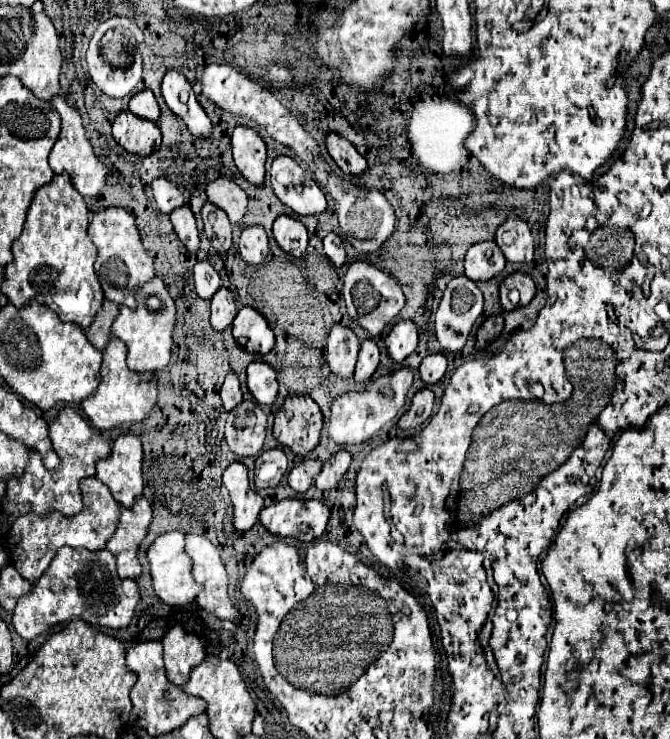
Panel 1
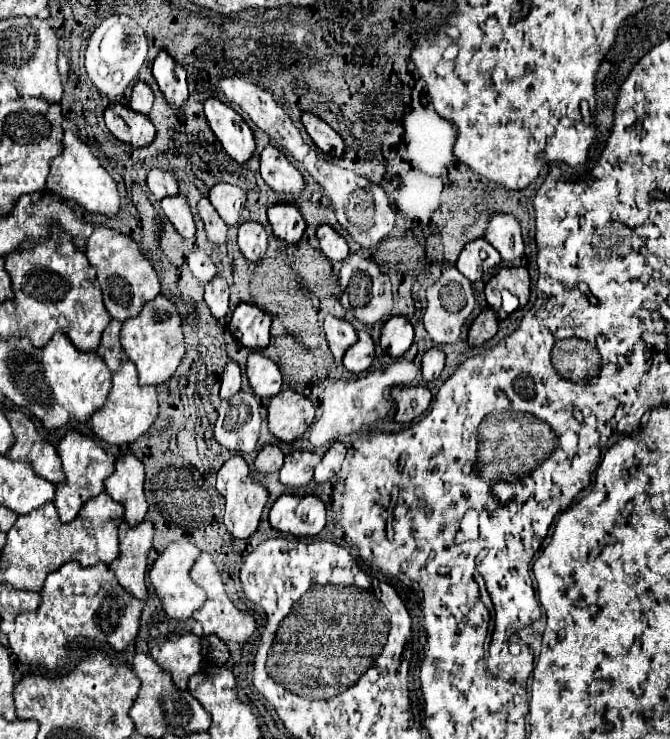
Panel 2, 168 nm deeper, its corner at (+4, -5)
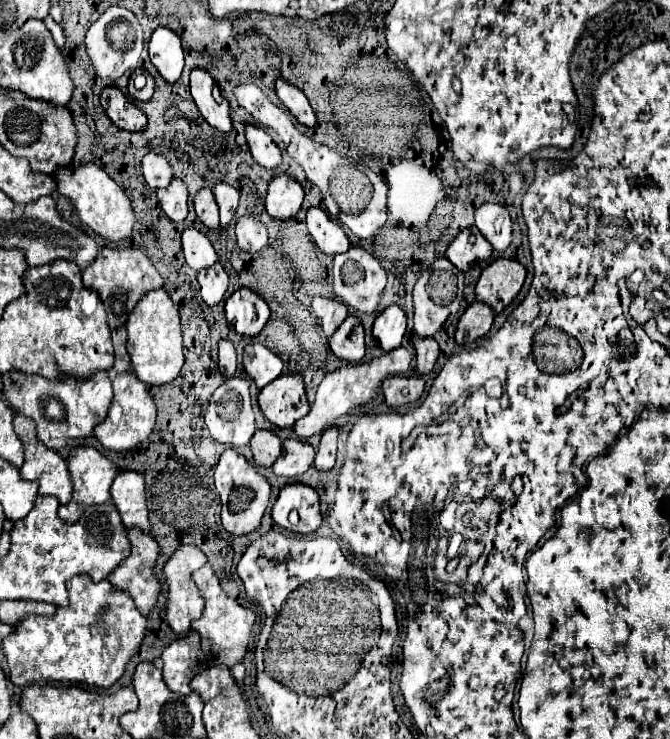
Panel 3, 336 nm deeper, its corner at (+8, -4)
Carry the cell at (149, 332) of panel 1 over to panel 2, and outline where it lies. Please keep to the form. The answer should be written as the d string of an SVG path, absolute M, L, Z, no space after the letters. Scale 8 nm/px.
M158 294L154 300L146 302L142 312L136 318L130 318L128 322L122 324L120 344L126 352L126 356L136 364L140 384L162 384L162 382L166 382L174 374L174 370L178 368L178 364L186 352L184 350L182 322L180 322L176 306L162 294Z

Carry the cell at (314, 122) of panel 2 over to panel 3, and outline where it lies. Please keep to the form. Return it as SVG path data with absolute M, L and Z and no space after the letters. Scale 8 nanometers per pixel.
M278 77L274 81L274 89L276 89L276 95L280 97L280 101L290 109L290 113L306 127L314 129L316 127L316 117L314 117L314 109L310 107L306 95L294 87L290 81L286 81L284 77Z

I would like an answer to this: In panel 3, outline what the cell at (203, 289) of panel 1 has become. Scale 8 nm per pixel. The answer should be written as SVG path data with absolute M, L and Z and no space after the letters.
M186 227L182 231L182 249L186 263L198 271L198 269L208 269L218 261L218 253L212 247L212 241L208 235L196 227Z

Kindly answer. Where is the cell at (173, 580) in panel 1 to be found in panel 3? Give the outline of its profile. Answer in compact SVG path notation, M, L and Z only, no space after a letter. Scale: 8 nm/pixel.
M182 545L166 563L164 567L164 575L166 575L166 581L168 581L168 587L170 587L170 593L168 593L168 605L166 605L166 621L168 625L172 627L174 633L178 635L188 635L190 631L190 623L194 619L198 619L204 611L204 599L198 591L198 587L194 585L192 581L192 573L196 569L200 569L202 565L206 563L206 555L194 547L194 545Z

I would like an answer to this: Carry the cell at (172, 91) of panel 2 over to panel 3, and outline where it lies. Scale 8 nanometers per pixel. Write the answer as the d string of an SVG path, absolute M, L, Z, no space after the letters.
M158 27L150 37L148 51L150 61L160 71L160 75L168 83L176 83L184 67L184 49L180 37L168 27Z

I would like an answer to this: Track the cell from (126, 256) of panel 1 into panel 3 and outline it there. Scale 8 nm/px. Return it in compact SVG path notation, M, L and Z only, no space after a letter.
M104 247L98 253L96 261L82 271L82 281L84 281L84 287L88 287L100 295L102 305L108 315L110 329L124 325L128 321L128 315L136 307L136 303L148 291L162 287L162 277L158 275L158 271L150 263L150 259L142 251L132 249L132 247L118 247L118 249Z

